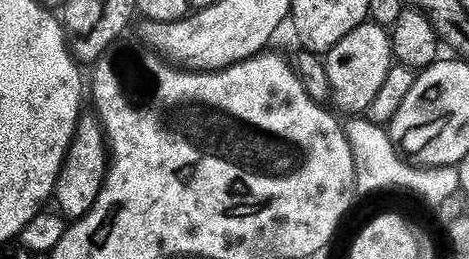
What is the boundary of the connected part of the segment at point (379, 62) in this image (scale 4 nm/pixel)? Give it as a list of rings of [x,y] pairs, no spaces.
[[[372,20],[354,28],[354,32],[346,36],[346,40],[342,40],[326,55],[328,82],[335,97],[340,97],[352,112],[367,111],[368,106],[374,104],[374,96],[378,96],[382,84],[386,84],[386,76],[390,76],[393,64],[392,35],[385,27]]]

